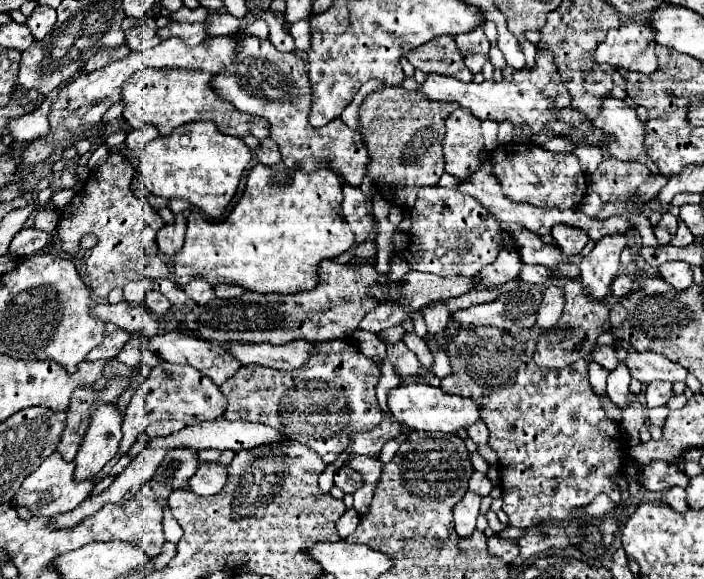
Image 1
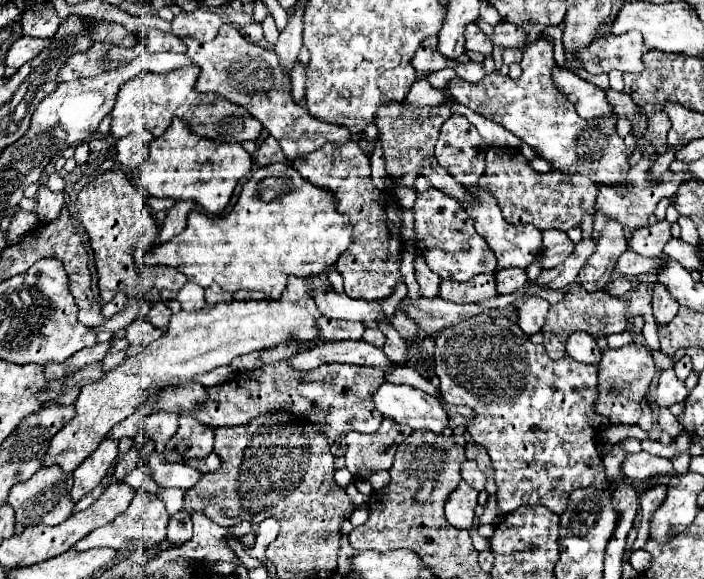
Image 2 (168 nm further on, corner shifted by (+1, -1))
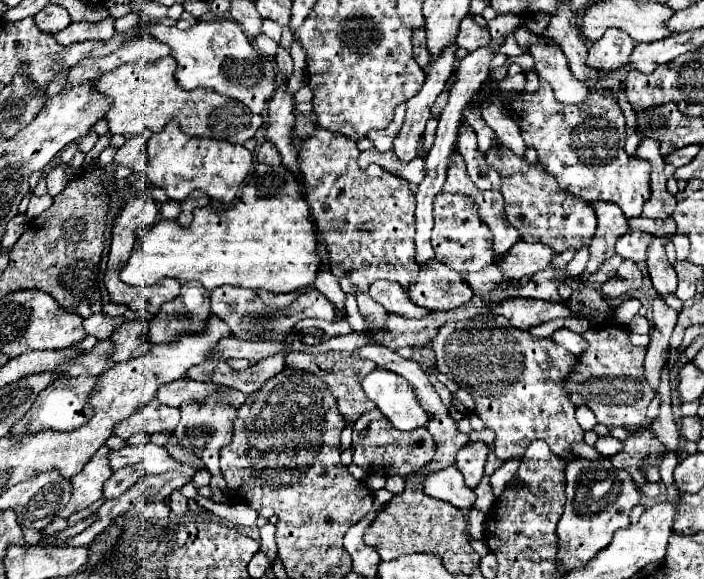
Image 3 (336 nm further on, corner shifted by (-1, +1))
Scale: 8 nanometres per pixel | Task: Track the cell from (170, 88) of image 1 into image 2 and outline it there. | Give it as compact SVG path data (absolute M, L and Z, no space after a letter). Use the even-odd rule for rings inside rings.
M187 66L183 70L173 70L167 74L143 72L129 82L125 82L117 94L115 108L111 112L113 124L111 134L123 138L127 134L149 130L153 136L161 136L173 118L181 118L191 124L193 132L205 138L221 140L221 142L245 142L257 140L263 126L257 118L253 118L245 108L225 100L217 94L201 94L195 90L195 82L199 78L197 66Z

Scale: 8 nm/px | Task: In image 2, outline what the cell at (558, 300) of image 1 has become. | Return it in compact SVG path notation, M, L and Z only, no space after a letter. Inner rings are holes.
M531 296L521 308L519 308L519 326L525 334L535 334L541 332L545 326L545 318L549 312L549 302L539 298L539 296Z

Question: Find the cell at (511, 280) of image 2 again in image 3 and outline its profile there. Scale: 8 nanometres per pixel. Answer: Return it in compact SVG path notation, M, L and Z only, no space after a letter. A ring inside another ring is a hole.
M489 264L489 268L483 268L481 272L461 274L461 280L469 284L475 294L489 294L501 282L501 270L497 268L497 264Z

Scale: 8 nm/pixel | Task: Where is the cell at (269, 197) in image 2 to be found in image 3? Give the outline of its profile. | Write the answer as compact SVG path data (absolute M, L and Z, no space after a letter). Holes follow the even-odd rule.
M257 164L251 180L243 186L241 198L231 208L195 208L193 222L187 228L181 228L177 220L161 220L149 228L135 243L135 250L121 270L121 280L129 286L151 286L161 278L177 280L199 280L207 290L227 286L243 286L251 290L269 290L269 292L293 292L297 288L309 288L319 272L317 260L317 230L311 220L311 212L303 198L301 182L287 172L287 168L277 166L269 168Z

